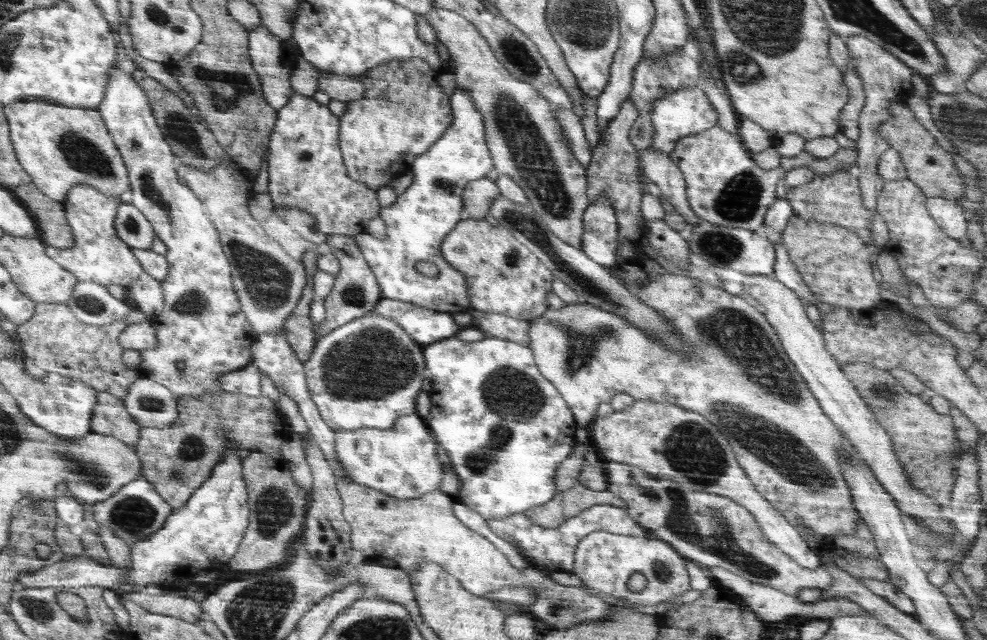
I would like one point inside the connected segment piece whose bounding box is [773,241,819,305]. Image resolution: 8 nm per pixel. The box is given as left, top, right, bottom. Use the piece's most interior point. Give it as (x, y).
(784, 269)

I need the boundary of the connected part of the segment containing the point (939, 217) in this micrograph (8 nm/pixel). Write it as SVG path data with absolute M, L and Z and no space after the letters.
M929 198L928 211L947 235L961 239L968 232L969 222L962 214L964 208L944 198Z

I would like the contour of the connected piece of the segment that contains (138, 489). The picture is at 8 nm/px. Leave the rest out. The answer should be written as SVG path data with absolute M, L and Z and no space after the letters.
M143 476L126 485L124 489L116 493L116 496L96 503L92 507L93 518L99 525L104 525L110 531L118 534L131 547L162 531L175 511L175 508L161 495L154 483Z

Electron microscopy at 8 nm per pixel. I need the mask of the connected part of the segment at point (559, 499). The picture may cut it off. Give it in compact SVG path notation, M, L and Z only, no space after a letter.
M578 484L572 489L557 492L552 500L524 513L542 527L556 528L594 505L612 505L627 510L625 499L618 498L618 495L612 494L608 489L596 491Z

